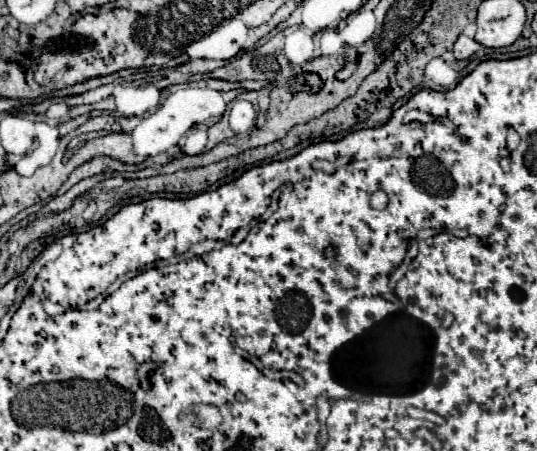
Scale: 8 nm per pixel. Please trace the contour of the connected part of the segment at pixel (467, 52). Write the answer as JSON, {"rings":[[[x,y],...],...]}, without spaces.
{"rings":[[[460,34],[458,36],[458,40],[454,42],[454,58],[458,58],[458,60],[466,60],[466,58],[470,58],[474,52],[478,52],[480,50],[480,44],[474,40],[474,38],[468,38],[468,36],[464,36],[464,34]]]}

